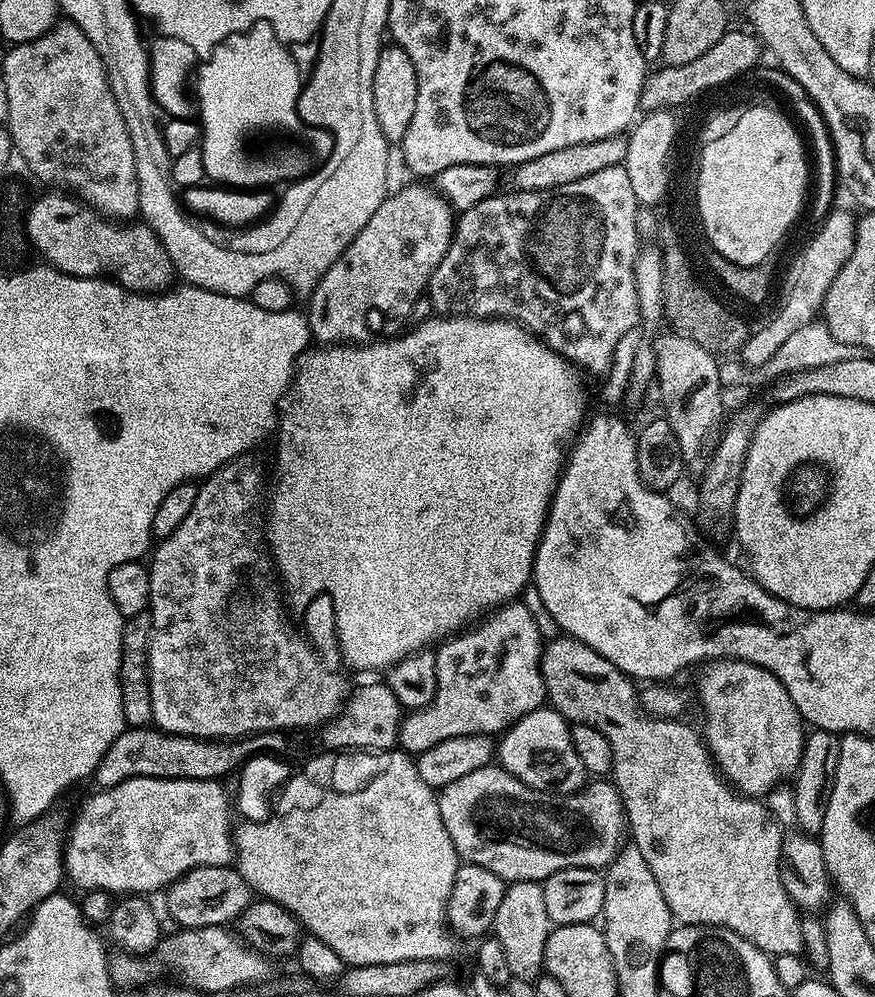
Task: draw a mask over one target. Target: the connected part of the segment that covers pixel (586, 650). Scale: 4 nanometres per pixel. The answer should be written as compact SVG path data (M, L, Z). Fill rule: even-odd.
M567 634L557 635L555 639L549 639L544 646L544 653L540 656L540 669L544 679L546 700L557 712L564 715L569 722L594 726L606 738L606 742L612 744L612 771L611 783L615 784L620 801L624 804L624 818L627 831L630 833L631 843L638 850L642 850L642 858L646 858L646 866L650 866L650 874L654 874L658 882L658 890L662 890L662 898L666 898L666 906L670 906L673 921L681 925L707 924L710 928L728 928L734 934L746 938L758 950L767 952L775 958L782 954L794 954L800 956L804 952L804 939L802 938L802 926L800 925L801 913L782 886L780 877L780 833L782 831L776 823L776 817L768 813L767 807L759 799L751 796L742 796L720 774L719 768L708 753L708 746L699 731L696 732L688 724L683 724L683 719L663 720L657 716L650 716L640 706L637 685L632 685L629 673L620 672L614 662L602 658L602 654L591 643L576 640Z

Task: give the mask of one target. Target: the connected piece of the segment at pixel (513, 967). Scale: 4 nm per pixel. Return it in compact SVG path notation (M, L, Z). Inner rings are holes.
M518 880L509 883L502 894L498 914L492 923L494 937L505 951L509 970L517 981L535 981L541 975L546 950L546 938L550 931L550 921L546 914L546 898L543 883L534 880Z

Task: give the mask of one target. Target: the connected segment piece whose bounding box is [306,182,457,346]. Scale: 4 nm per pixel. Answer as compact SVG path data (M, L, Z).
M412 182L385 196L382 206L374 210L370 222L362 226L358 238L346 246L346 250L326 270L326 274L318 282L318 286L307 297L306 315L308 325L312 328L313 341L324 346L346 344L356 346L369 343L370 338L380 338L385 334L397 331L399 320L407 321L414 302L425 295L434 270L438 270L438 262L446 258L446 250L452 241L456 229L457 217L450 205L440 197L435 187L424 182Z

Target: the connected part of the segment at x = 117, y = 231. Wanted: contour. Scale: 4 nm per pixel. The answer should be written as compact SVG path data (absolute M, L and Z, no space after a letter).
M59 190L47 193L49 196L40 196L36 201L31 201L26 212L28 225L28 243L45 256L47 263L60 272L71 276L94 276L97 278L108 277L123 288L141 294L159 294L168 291L174 284L174 269L170 262L170 254L166 254L166 246L150 230L150 226L143 222L117 222L107 216L95 212L93 208L85 205L84 201L77 200L71 194Z

